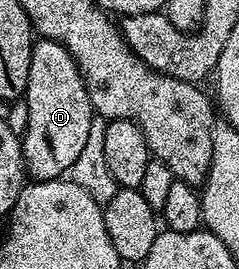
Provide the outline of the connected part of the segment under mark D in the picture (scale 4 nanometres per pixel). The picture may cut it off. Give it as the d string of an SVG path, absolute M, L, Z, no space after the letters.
M37 40L32 46L30 55L30 75L26 83L23 99L29 107L28 126L22 134L24 146L24 168L32 181L55 181L69 172L72 164L86 139L89 138L90 121L93 115L90 95L86 91L86 83L76 66L76 60L66 51L66 47L57 41Z

